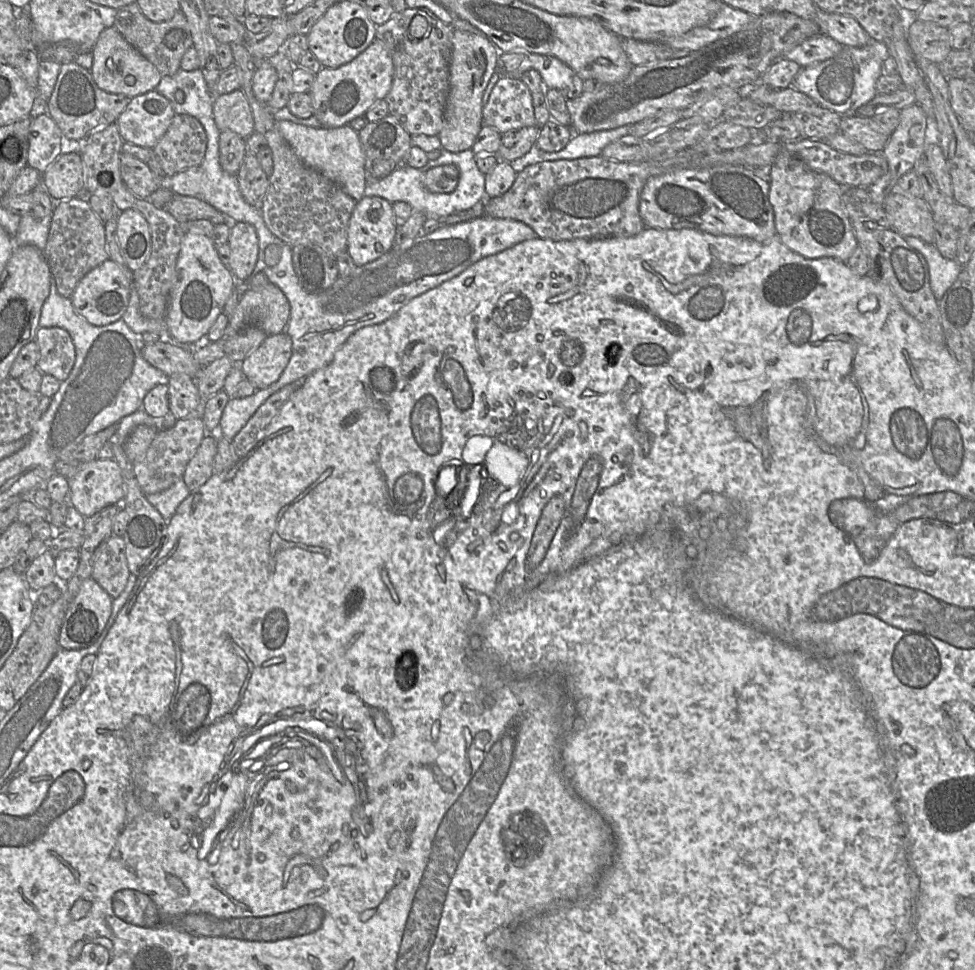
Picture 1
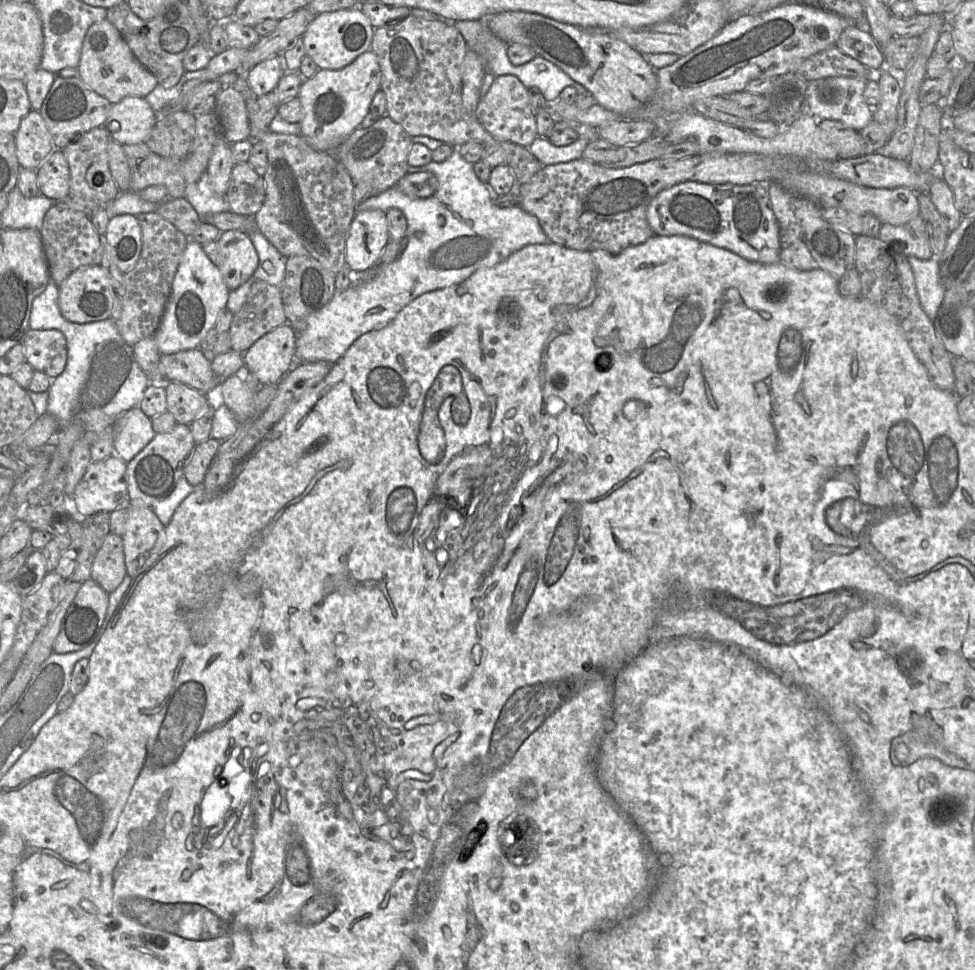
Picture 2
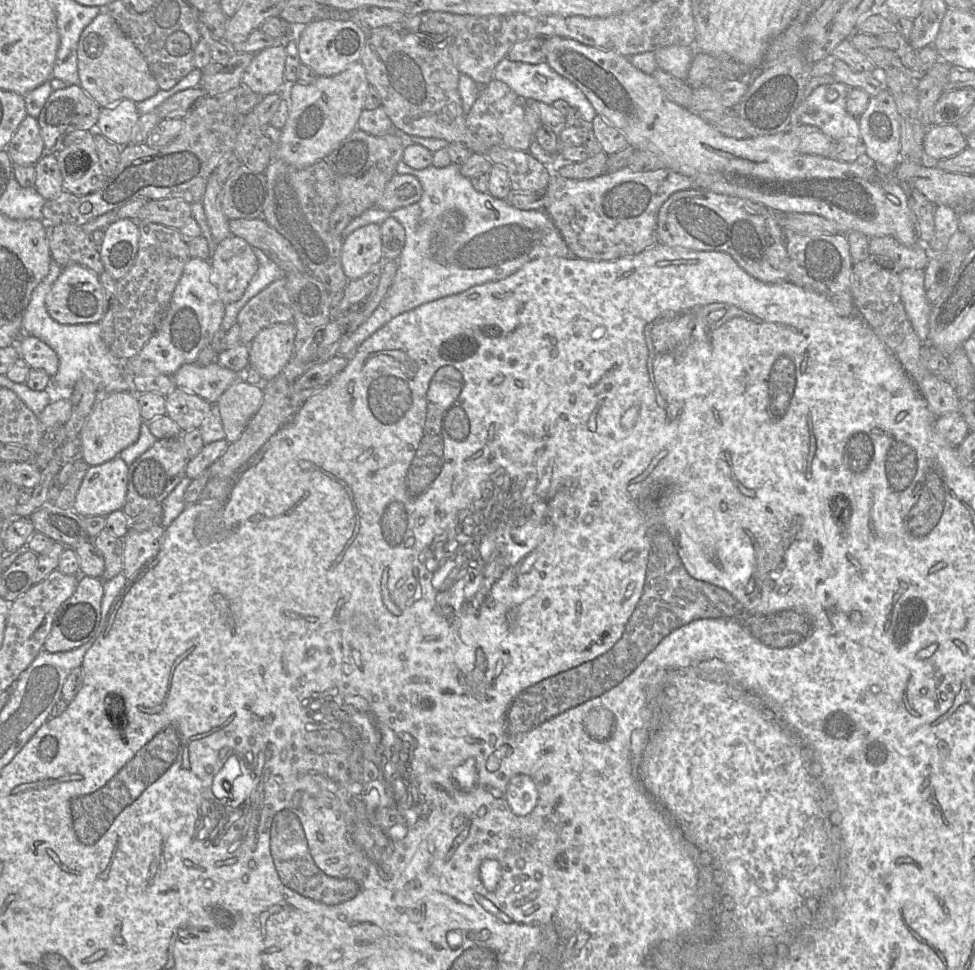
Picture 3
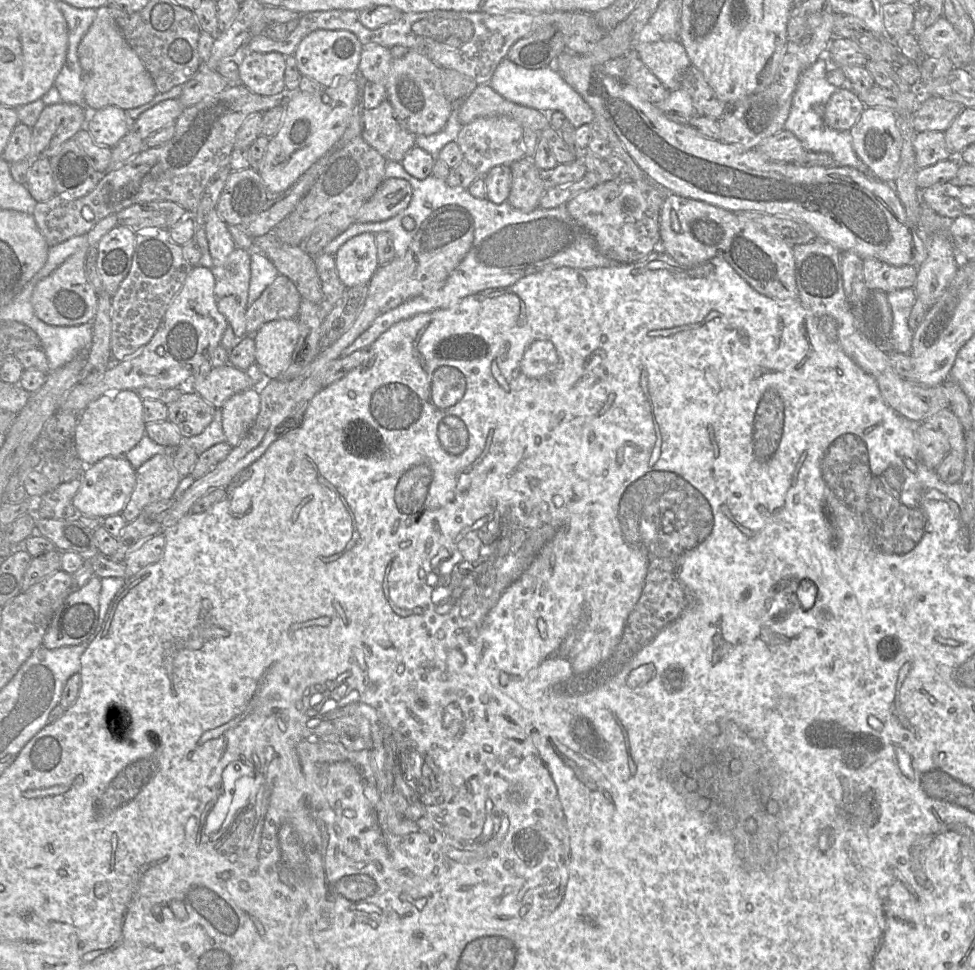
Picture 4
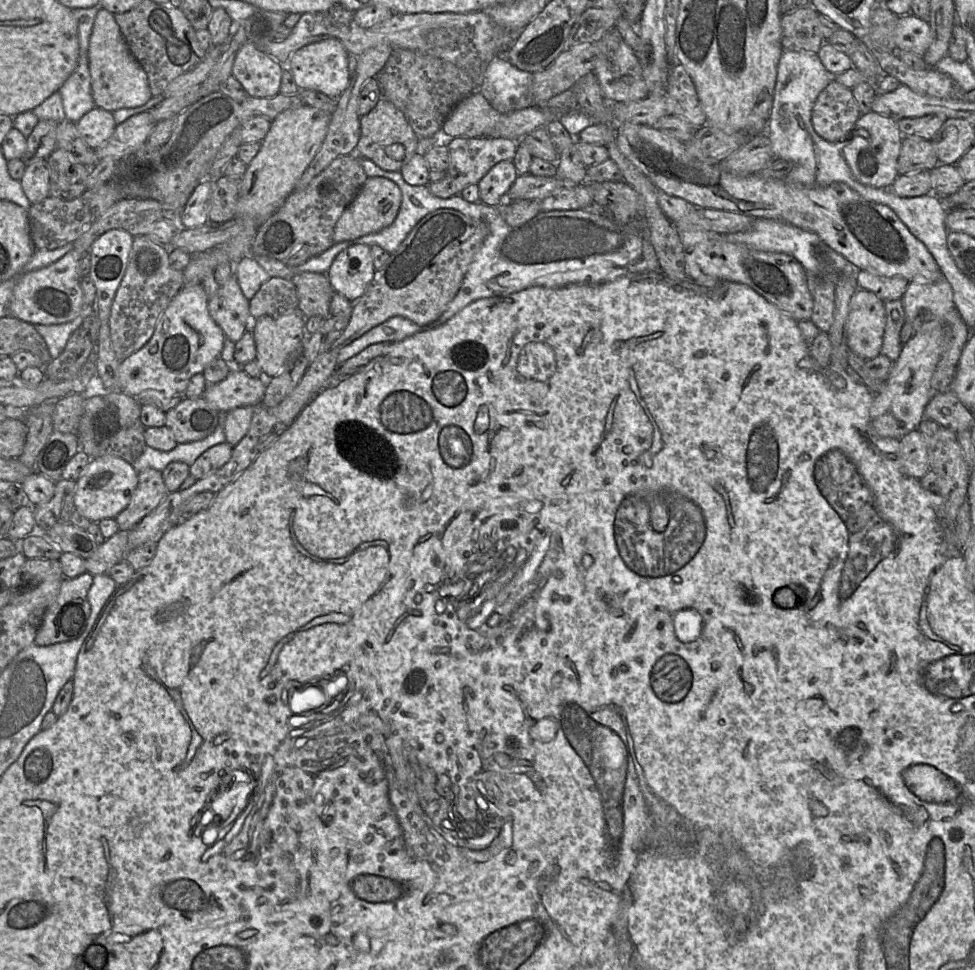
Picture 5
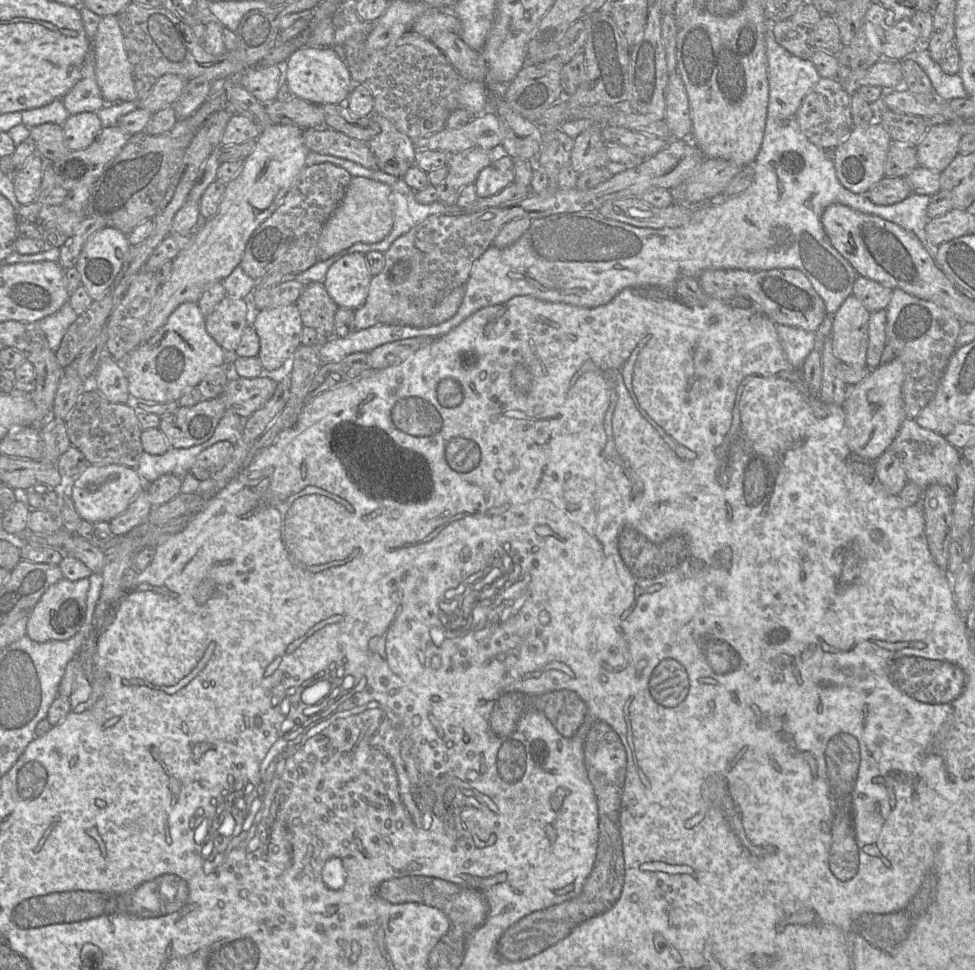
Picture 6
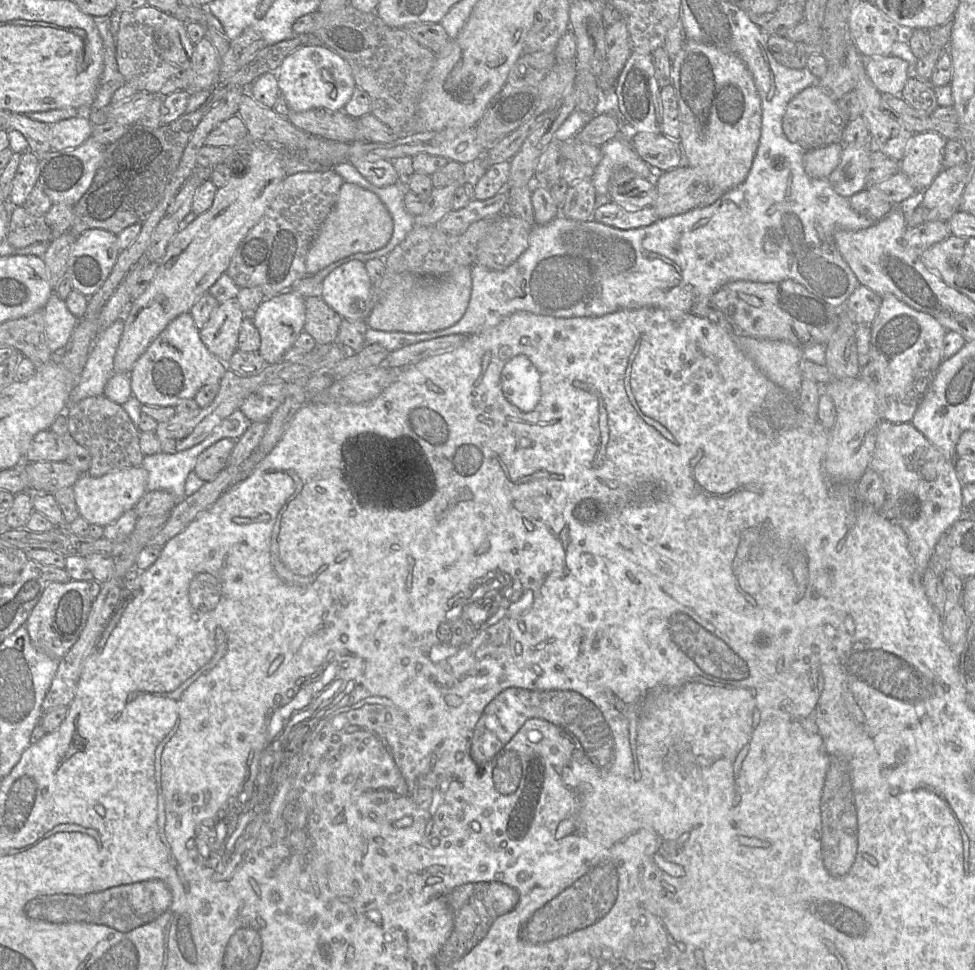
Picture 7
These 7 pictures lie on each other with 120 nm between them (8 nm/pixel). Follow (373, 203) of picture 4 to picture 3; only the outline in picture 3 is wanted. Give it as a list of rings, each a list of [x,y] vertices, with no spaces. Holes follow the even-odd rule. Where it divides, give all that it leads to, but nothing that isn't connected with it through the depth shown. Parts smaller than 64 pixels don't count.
[[[395,174],[375,206],[391,212],[418,202],[422,195],[422,185],[415,176]]]

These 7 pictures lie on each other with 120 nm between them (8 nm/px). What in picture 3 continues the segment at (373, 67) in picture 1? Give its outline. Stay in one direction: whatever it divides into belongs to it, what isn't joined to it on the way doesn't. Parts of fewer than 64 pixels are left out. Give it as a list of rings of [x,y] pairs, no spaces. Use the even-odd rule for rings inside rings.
[[[361,61],[334,76],[318,76],[309,85],[294,83],[288,118],[278,143],[273,142],[273,157],[295,168],[305,168],[325,159],[358,127],[370,83]]]

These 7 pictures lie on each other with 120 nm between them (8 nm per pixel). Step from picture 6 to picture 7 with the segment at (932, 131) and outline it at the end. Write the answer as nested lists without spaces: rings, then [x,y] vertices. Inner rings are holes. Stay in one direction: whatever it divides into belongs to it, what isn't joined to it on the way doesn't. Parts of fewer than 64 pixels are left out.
[[[936,132],[913,133],[903,158],[900,172],[904,173],[916,190],[924,191],[943,169],[943,149],[946,139]]]

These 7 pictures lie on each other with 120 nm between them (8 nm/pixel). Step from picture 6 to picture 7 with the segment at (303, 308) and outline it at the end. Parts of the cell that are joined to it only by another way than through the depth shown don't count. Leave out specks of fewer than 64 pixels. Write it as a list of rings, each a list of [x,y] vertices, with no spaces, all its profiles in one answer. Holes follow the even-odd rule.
[[[311,296],[305,298],[306,317],[304,331],[309,333],[318,346],[338,342],[338,331],[343,317],[333,310],[322,297]]]

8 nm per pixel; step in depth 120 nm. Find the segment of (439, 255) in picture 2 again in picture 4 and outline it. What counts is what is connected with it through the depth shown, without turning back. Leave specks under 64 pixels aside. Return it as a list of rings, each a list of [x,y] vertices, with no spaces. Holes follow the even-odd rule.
[[[387,161],[385,177],[405,179],[411,184],[413,195],[408,207],[385,221],[355,222],[325,246],[322,252],[335,256],[339,248],[354,236],[366,232],[375,235],[388,232],[392,237],[396,256],[401,257],[406,254],[421,224],[433,211],[448,204],[460,205],[470,212],[474,220],[474,241],[466,257],[438,291],[411,298],[376,318],[366,331],[343,350],[342,357],[369,348],[381,334],[398,322],[420,313],[453,307],[465,297],[487,289],[511,286],[525,276],[561,267],[590,269],[616,264],[599,252],[594,238],[571,217],[565,206],[552,209],[538,207],[533,211],[523,212],[512,207],[508,201],[495,204],[487,198],[475,198],[468,189],[450,187],[445,180],[432,174],[423,180],[417,179],[404,169],[401,162],[396,161]],[[405,217],[414,219],[416,225],[413,230],[408,231],[403,227],[402,220]]]

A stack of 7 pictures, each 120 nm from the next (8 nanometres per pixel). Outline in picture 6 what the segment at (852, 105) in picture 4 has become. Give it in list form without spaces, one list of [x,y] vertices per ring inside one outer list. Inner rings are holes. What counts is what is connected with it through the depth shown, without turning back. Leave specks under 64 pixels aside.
[[[820,78],[803,98],[796,119],[809,141],[819,148],[832,151],[848,137],[853,128],[851,92],[837,78]]]

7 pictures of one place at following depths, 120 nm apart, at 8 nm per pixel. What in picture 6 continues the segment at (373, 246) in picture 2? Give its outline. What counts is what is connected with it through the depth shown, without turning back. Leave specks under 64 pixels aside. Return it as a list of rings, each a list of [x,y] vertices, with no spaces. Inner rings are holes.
[[[355,252],[332,264],[323,283],[338,307],[354,311],[364,304],[371,277],[366,256]]]

